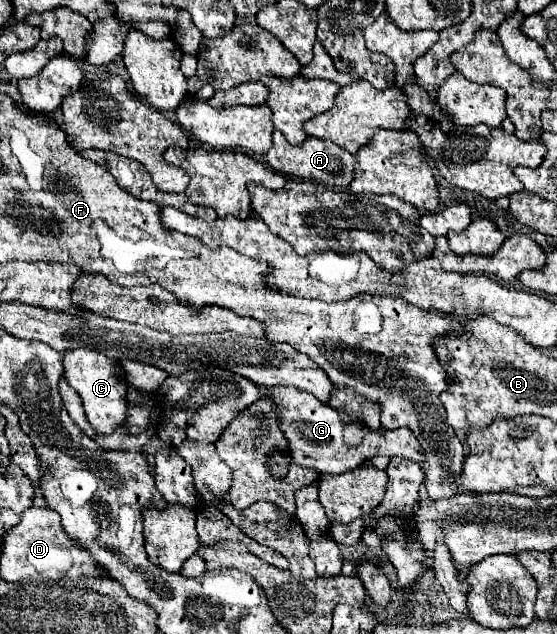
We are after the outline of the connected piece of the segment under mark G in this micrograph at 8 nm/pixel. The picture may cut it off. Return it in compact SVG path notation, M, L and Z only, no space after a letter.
M269 388L271 398L281 404L279 418L283 420L283 432L289 440L289 448L293 452L293 458L297 464L305 468L315 468L321 474L343 474L357 466L361 466L365 460L375 456L401 456L413 462L423 464L425 452L419 446L419 440L415 438L409 428L399 428L393 432L387 432L385 436L379 432L367 432L365 426L347 414L337 414L327 404L319 404L315 396L307 392L297 392L297 388Z

